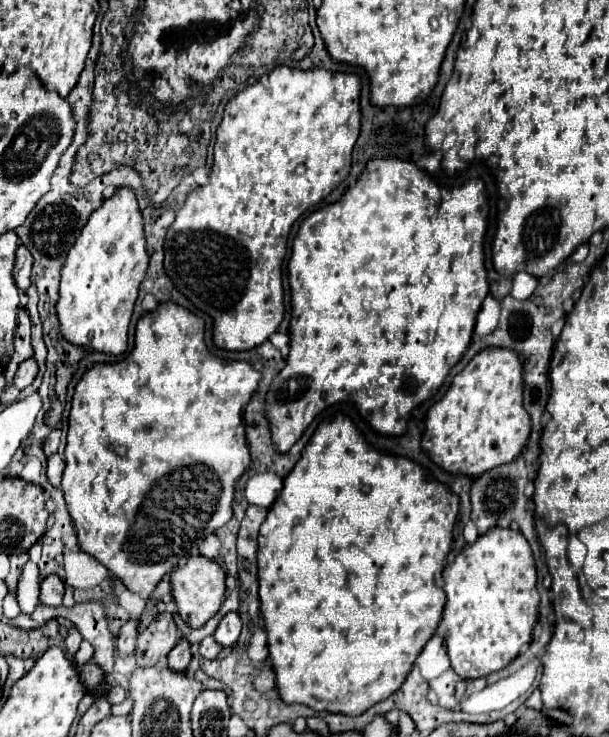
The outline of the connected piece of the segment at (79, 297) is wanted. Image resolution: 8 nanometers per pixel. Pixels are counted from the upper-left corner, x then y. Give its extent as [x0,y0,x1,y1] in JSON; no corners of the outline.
[56,188,148,354]

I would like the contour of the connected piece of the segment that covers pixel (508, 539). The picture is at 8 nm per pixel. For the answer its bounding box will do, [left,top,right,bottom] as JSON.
[438,526,540,680]

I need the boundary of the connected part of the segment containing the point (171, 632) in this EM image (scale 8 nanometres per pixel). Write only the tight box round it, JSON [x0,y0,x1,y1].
[136,612,182,668]

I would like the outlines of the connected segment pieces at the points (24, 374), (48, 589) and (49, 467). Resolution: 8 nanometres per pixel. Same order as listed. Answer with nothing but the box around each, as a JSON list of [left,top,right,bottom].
[[14,358,38,390],[40,574,64,606],[46,454,64,486]]

